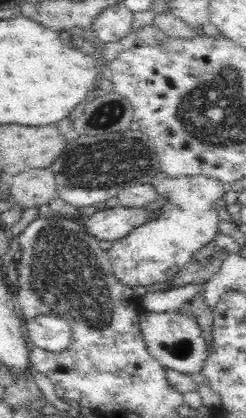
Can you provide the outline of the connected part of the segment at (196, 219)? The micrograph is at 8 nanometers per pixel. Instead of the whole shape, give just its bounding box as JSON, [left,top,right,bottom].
[107,172,226,289]

